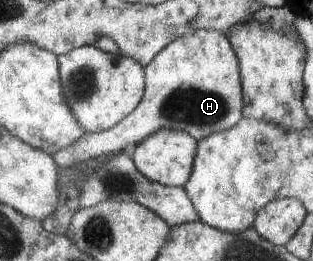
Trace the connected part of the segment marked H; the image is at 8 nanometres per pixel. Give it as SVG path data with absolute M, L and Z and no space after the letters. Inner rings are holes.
M198 29L171 42L145 66L146 90L134 112L113 129L85 134L80 141L53 154L62 169L110 153L122 153L164 129L186 131L196 140L231 129L244 116L241 70L229 36L219 30Z

